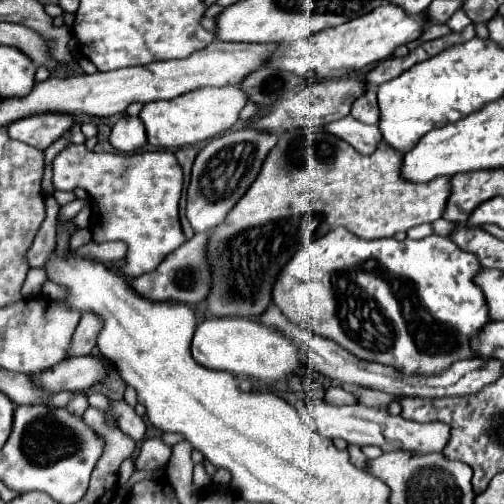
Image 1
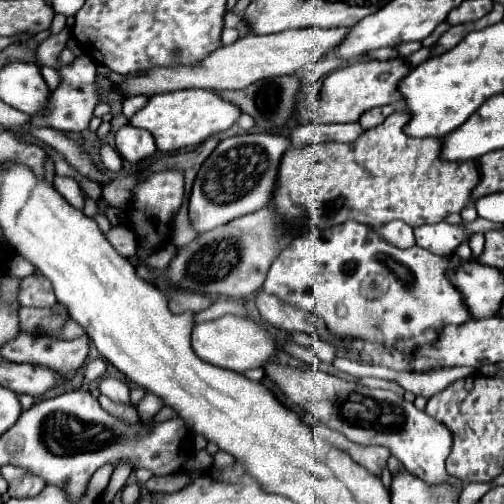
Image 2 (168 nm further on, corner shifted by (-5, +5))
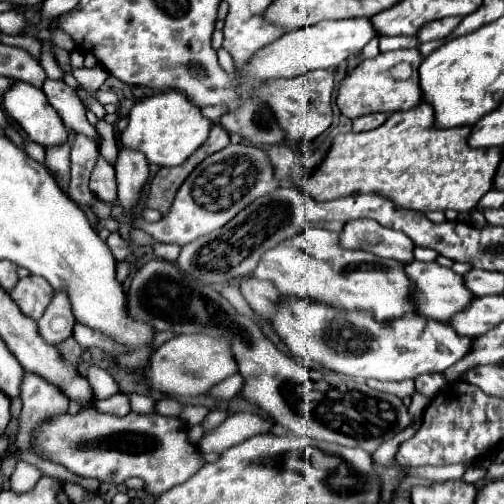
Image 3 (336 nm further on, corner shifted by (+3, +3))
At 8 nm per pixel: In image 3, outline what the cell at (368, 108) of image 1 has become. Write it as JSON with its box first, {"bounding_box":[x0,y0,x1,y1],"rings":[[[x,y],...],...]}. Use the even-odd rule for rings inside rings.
{"bounding_box":[352,113,388,133],"rings":[[[370,113],[370,115],[364,115],[364,117],[354,119],[352,123],[354,123],[354,131],[360,133],[360,131],[370,131],[370,129],[380,127],[386,119],[388,119],[386,113]]]}

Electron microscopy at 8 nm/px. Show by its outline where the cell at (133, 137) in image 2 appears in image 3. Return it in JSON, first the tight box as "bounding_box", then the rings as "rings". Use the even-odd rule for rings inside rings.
{"bounding_box":[114,147,148,209],"rings":[[[122,147],[118,151],[114,169],[118,181],[118,199],[126,209],[132,209],[138,203],[140,191],[148,179],[148,161],[144,159],[144,153]]]}

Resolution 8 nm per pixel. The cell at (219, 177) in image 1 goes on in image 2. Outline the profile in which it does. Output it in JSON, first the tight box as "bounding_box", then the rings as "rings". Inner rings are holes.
{"bounding_box":[188,133,288,235],"rings":[[[246,133],[224,139],[202,163],[196,175],[188,205],[192,229],[200,235],[266,207],[274,197],[280,159],[288,147],[288,137],[268,133]]]}

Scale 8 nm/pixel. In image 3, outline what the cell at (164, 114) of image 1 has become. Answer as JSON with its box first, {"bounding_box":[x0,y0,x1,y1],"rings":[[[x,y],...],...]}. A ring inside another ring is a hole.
{"bounding_box":[120,91,214,167],"rings":[[[162,91],[138,101],[128,113],[128,127],[122,131],[120,141],[124,147],[138,149],[146,159],[160,167],[174,167],[184,163],[206,139],[214,121],[206,119],[198,107],[190,105],[184,95],[176,91]]]}

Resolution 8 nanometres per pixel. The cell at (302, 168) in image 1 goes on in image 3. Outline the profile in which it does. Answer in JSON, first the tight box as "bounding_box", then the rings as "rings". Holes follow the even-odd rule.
{"bounding_box":[298,103,502,213],"rings":[[[420,103],[414,109],[392,113],[386,123],[378,129],[366,133],[340,133],[332,141],[326,157],[322,163],[302,181],[298,183],[304,193],[308,193],[316,201],[332,201],[338,197],[354,195],[354,193],[376,193],[390,199],[398,209],[406,211],[448,211],[454,209],[458,213],[474,211],[480,197],[492,187],[494,171],[502,159],[500,147],[490,149],[472,149],[468,147],[466,139],[470,129],[468,127],[454,127],[454,129],[434,129],[432,107],[428,103]]]}

